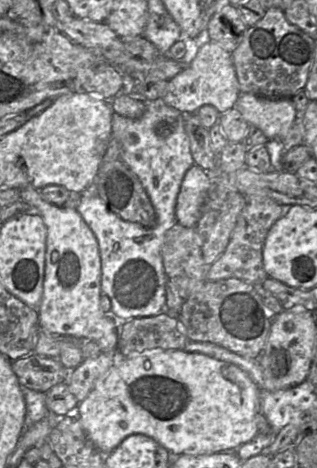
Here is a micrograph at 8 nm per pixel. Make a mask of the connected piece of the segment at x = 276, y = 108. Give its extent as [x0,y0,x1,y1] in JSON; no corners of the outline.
[235,93,299,141]

